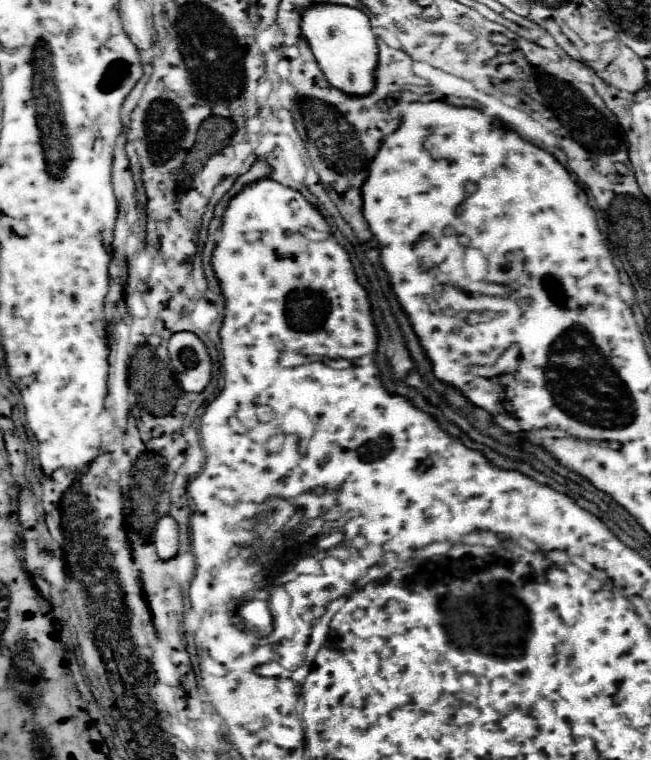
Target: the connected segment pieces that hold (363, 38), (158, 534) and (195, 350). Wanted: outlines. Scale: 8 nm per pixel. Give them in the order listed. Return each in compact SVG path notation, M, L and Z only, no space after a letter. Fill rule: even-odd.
M310 4L302 10L302 34L308 40L326 80L348 94L368 94L374 86L374 68L378 60L376 38L370 32L368 16L344 4Z
M162 516L154 530L154 544L158 550L158 556L162 560L168 560L176 556L178 552L178 524L172 516Z
M176 332L168 342L170 364L182 390L202 392L212 378L212 360L206 346L192 332Z

